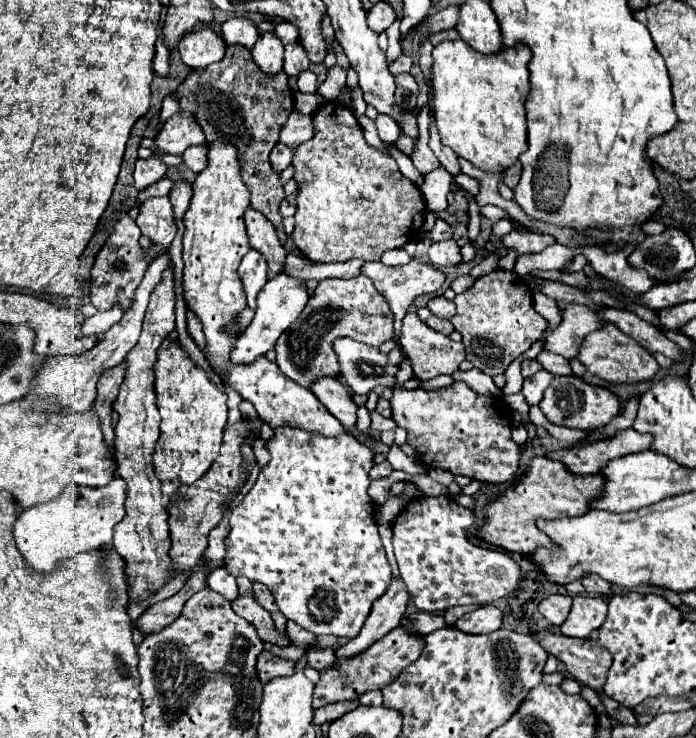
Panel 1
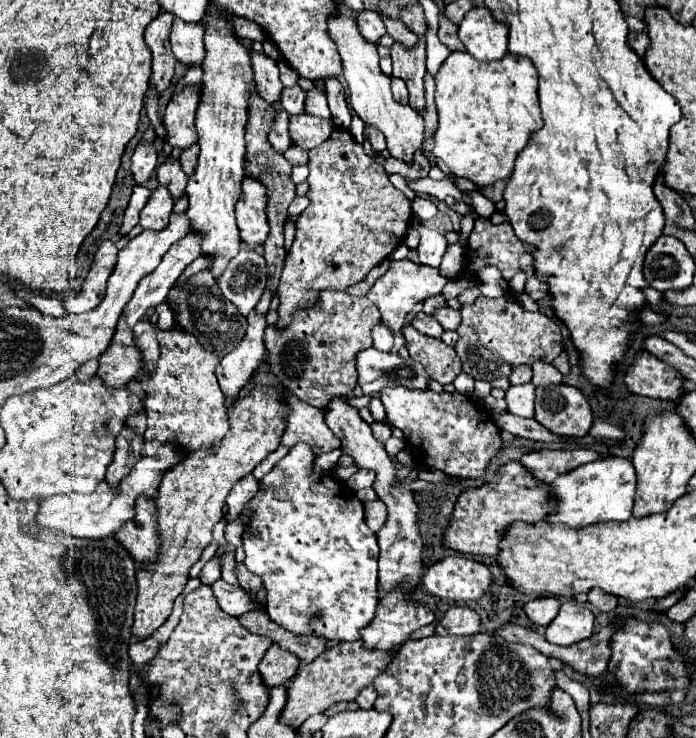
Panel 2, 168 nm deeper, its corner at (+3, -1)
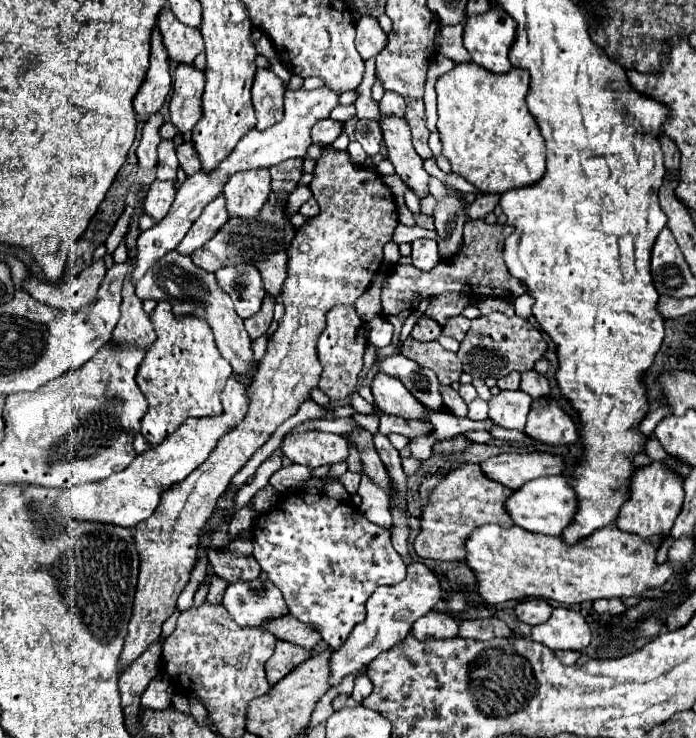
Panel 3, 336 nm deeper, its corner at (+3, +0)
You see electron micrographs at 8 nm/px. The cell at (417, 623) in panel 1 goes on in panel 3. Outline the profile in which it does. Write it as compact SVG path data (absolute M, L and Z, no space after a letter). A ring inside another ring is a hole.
M410 561L406 579L396 585L378 587L372 593L370 601L366 603L366 609L368 609L366 621L352 629L352 633L346 639L346 645L342 645L342 649L332 653L330 685L338 685L344 675L356 673L362 665L374 661L382 651L388 651L394 645L402 643L408 637L408 633L412 631L414 621L424 617L426 613L430 613L432 607L438 603L438 599L440 599L440 583L438 583L436 575L424 563Z

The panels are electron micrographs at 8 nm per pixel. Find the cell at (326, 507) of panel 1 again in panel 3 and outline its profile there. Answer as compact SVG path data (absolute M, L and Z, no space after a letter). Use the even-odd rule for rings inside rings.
M294 491L282 495L276 509L260 513L258 529L252 529L252 545L254 559L282 591L290 615L314 627L332 649L340 649L354 625L366 619L366 601L376 587L392 585L406 577L406 565L390 543L390 531L366 521L350 503L326 497L324 493Z

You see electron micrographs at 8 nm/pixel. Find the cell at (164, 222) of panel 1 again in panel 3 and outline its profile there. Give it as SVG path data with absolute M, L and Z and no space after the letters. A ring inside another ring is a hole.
M154 181L146 193L144 199L144 213L158 223L162 217L166 217L172 201L176 197L176 187L174 181Z

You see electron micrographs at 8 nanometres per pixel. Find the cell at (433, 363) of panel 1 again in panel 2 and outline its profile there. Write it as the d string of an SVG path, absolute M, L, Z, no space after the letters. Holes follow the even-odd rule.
M412 326L404 328L404 338L410 356L420 362L432 380L438 380L442 386L450 384L462 372L462 362L456 350L446 346L440 338L422 336Z

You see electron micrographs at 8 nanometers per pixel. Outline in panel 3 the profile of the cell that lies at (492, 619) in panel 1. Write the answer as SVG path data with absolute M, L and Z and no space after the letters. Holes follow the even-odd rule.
M430 611L426 617L418 619L414 623L412 635L416 639L448 639L448 637L456 637L458 635L458 621L448 615L448 613L438 613L438 611Z

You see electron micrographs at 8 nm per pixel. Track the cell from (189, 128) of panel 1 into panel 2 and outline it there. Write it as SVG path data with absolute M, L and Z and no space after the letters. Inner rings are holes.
M186 86L180 94L172 96L164 112L164 126L168 130L166 142L170 146L188 148L198 142L194 116L200 104L200 86Z

